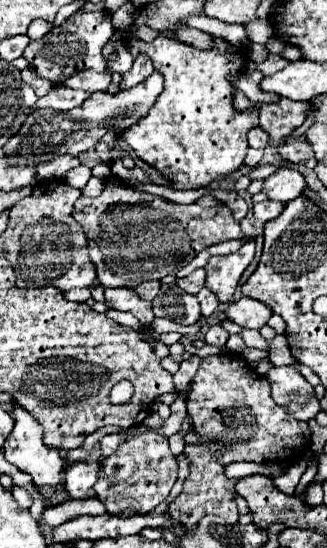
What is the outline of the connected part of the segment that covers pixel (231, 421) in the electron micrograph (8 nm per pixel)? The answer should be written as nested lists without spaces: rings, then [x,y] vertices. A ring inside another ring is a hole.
[[[218,354],[204,358],[192,380],[192,390],[186,398],[186,404],[194,432],[212,440],[210,444],[186,446],[184,450],[184,454],[190,458],[190,474],[168,512],[174,520],[188,528],[194,528],[202,516],[220,516],[228,524],[238,522],[236,502],[230,502],[236,494],[236,480],[228,480],[224,476],[226,464],[236,460],[282,462],[294,458],[300,446],[310,444],[308,424],[278,408],[270,396],[270,382],[250,370],[242,356]]]

